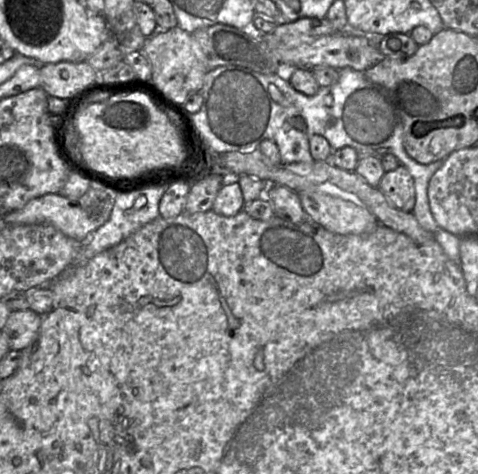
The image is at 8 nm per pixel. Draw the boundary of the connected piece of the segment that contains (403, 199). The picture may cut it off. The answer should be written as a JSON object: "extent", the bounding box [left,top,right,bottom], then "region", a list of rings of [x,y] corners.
{"extent":[379,165,415,212],"region":[[[399,165],[382,176],[379,186],[389,201],[398,209],[411,212],[415,205],[414,178],[404,165]]]}

